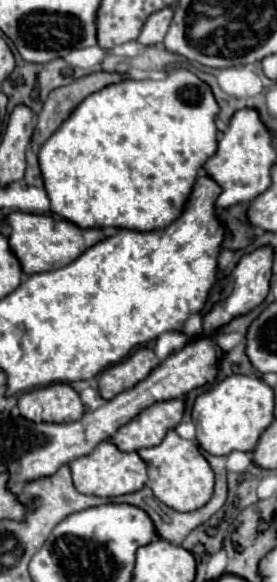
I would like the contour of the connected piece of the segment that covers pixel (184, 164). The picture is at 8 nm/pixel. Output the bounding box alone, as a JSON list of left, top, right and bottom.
[38,68,220,232]

